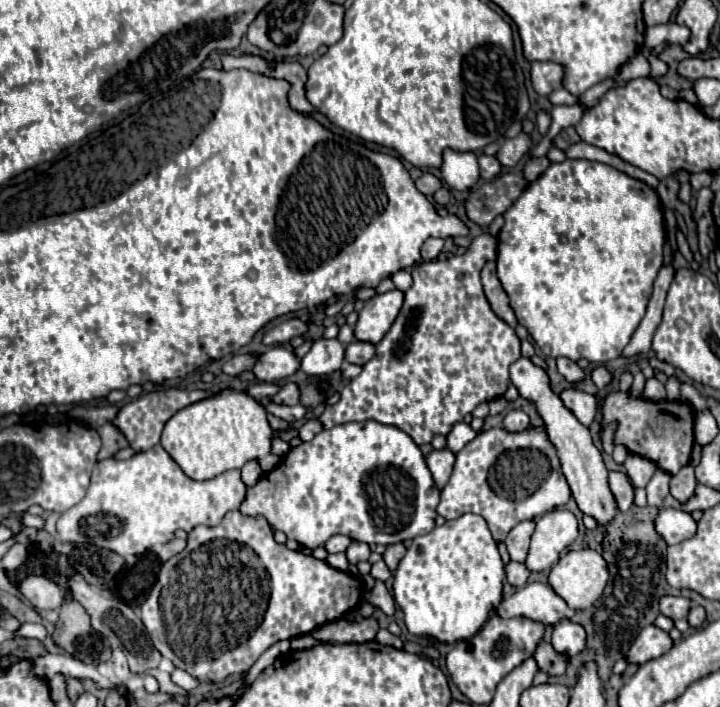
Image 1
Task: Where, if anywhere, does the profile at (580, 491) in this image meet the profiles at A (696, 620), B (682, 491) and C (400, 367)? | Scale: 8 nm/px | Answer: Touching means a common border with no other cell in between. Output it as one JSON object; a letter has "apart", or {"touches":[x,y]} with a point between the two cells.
{"A":"apart","B":"apart","C":{"touches":[509,367]}}

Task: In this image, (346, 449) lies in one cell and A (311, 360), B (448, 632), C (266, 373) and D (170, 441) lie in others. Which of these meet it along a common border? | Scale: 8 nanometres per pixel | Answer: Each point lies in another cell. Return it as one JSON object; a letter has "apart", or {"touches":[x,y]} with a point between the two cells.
{"A":"apart","B":{"touches":[421,534]},"C":"apart","D":{"touches":[273,468]}}

